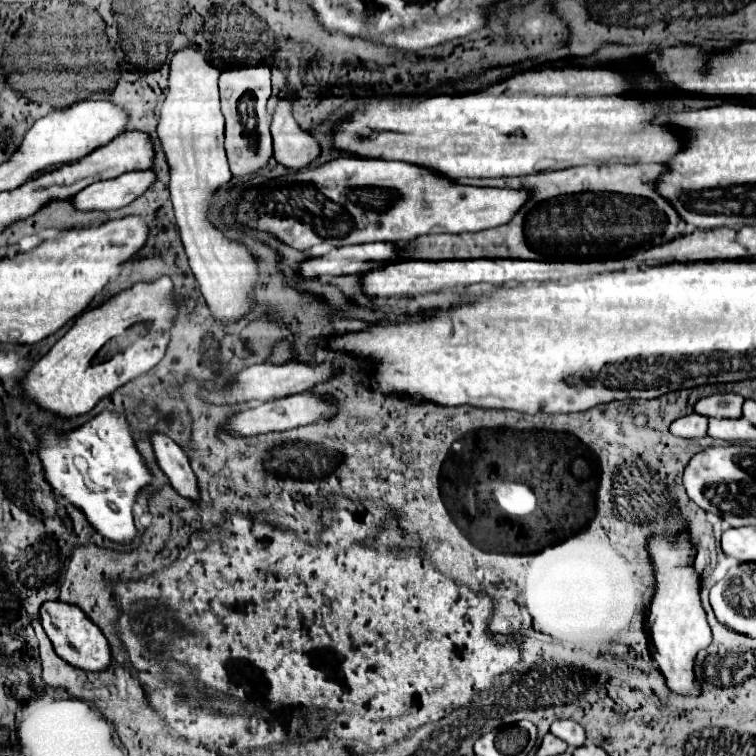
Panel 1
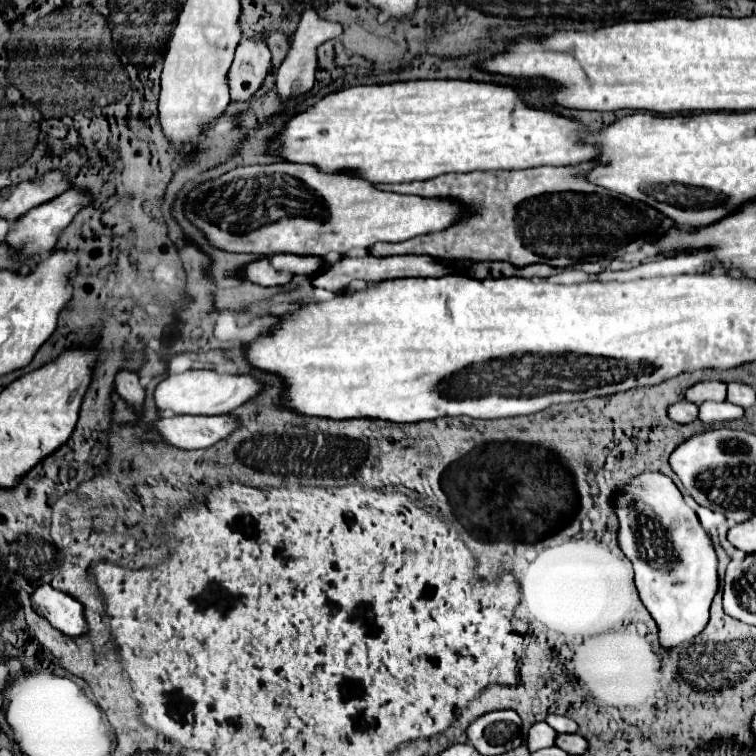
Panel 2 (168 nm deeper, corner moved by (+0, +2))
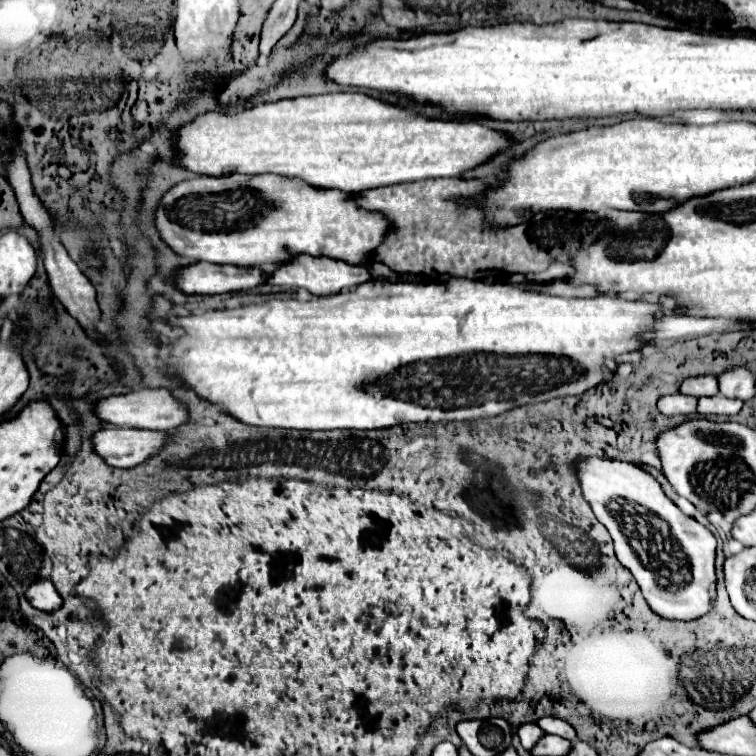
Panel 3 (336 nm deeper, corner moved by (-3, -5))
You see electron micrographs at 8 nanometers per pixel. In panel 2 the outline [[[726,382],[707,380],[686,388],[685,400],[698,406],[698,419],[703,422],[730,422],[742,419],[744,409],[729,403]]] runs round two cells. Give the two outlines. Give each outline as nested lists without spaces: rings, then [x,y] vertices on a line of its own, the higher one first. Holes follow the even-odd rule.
[[[707,380],[698,382],[695,385],[686,388],[685,400],[701,405],[703,402],[726,401],[727,385],[726,382],[717,380]]]
[[[729,401],[703,402],[698,405],[698,419],[703,422],[730,422],[742,419],[744,409],[741,406],[729,403]]]

